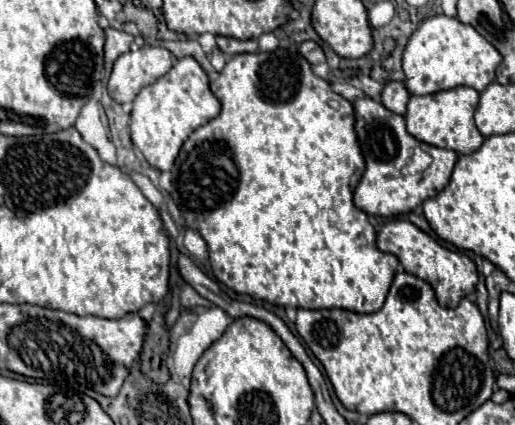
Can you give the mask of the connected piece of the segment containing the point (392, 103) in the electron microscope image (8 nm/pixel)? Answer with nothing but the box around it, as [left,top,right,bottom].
[381,82,411,116]

